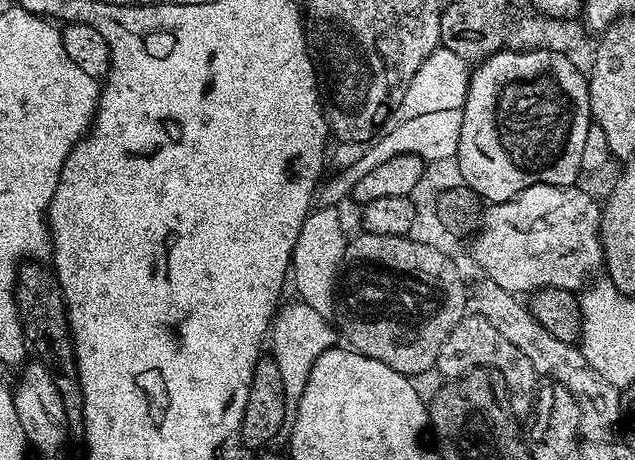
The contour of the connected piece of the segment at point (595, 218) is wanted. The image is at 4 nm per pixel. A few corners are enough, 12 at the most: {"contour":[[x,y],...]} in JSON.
{"contour":[[582,186],[483,211],[472,260],[515,294],[574,292],[603,267]]}

